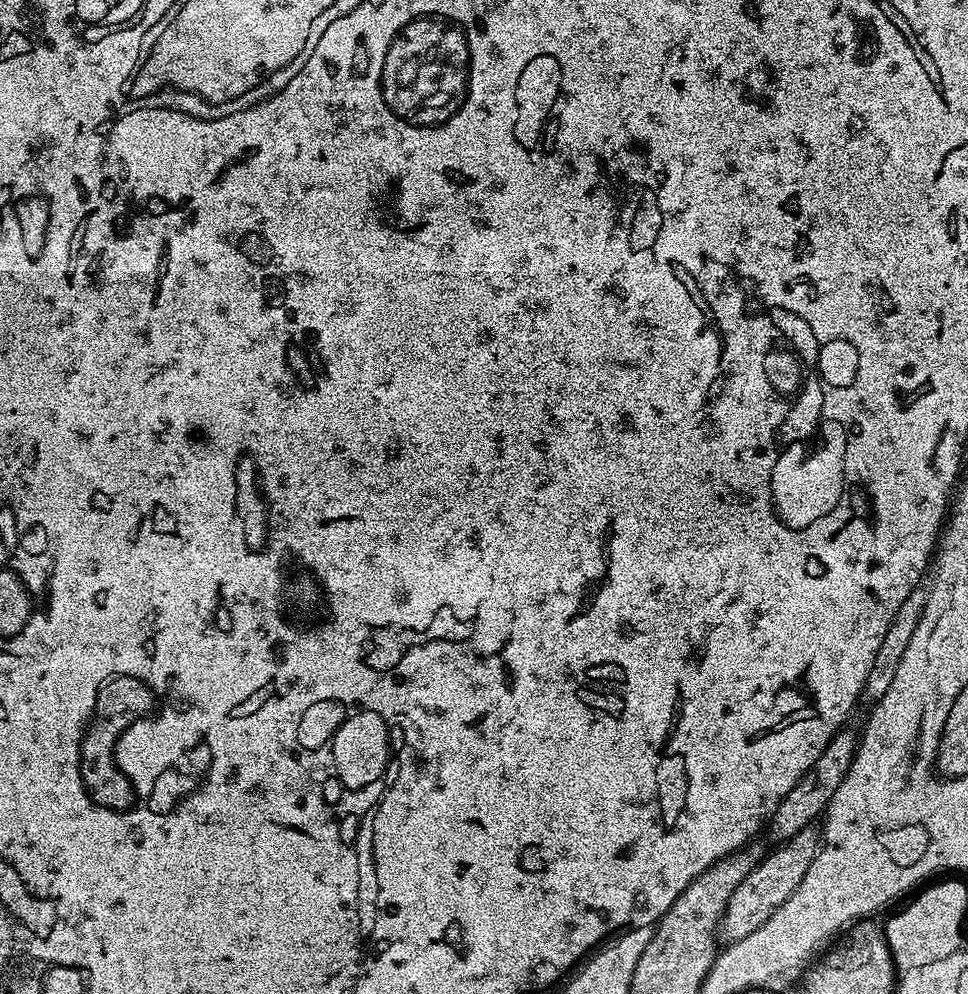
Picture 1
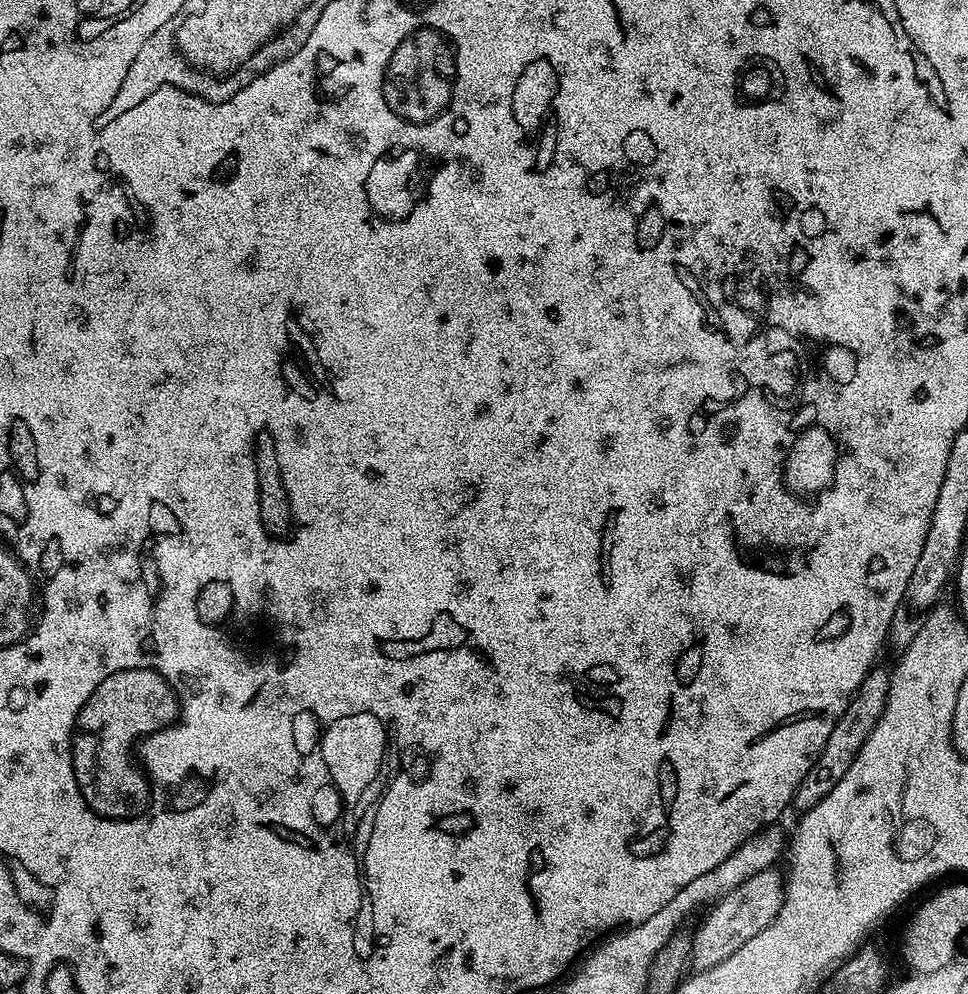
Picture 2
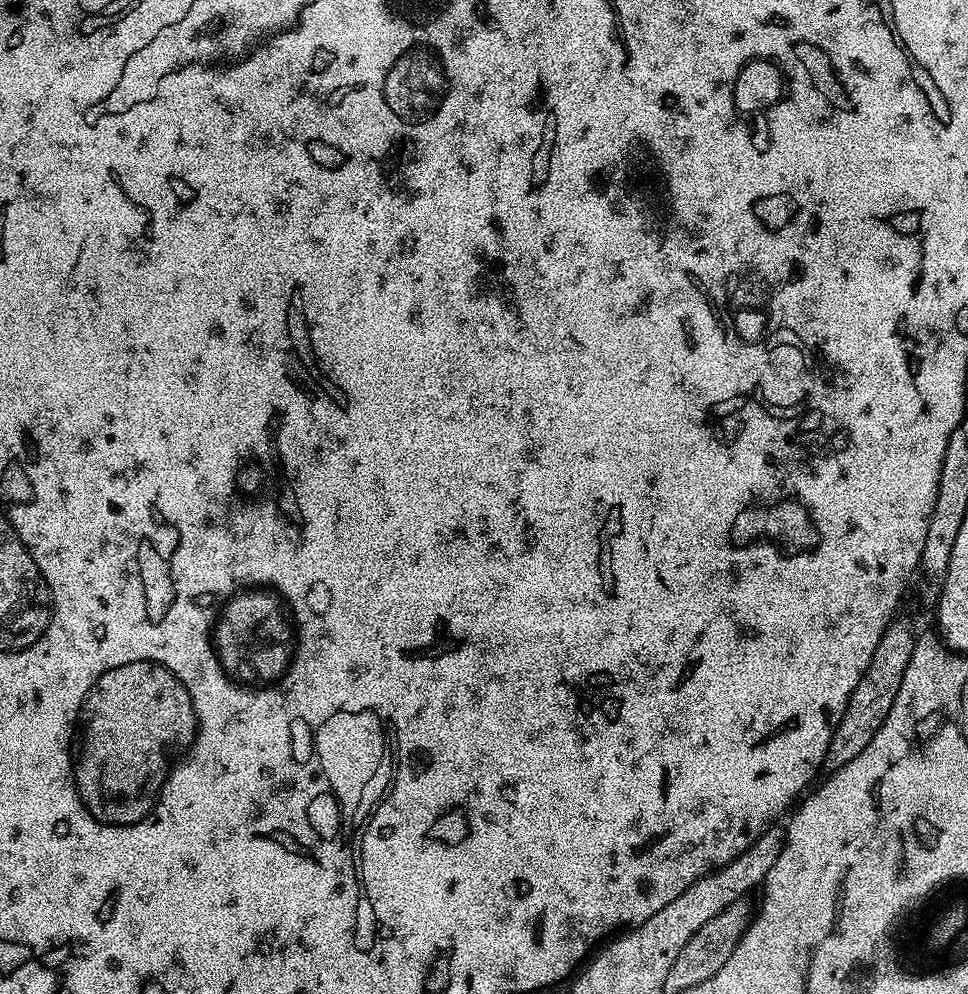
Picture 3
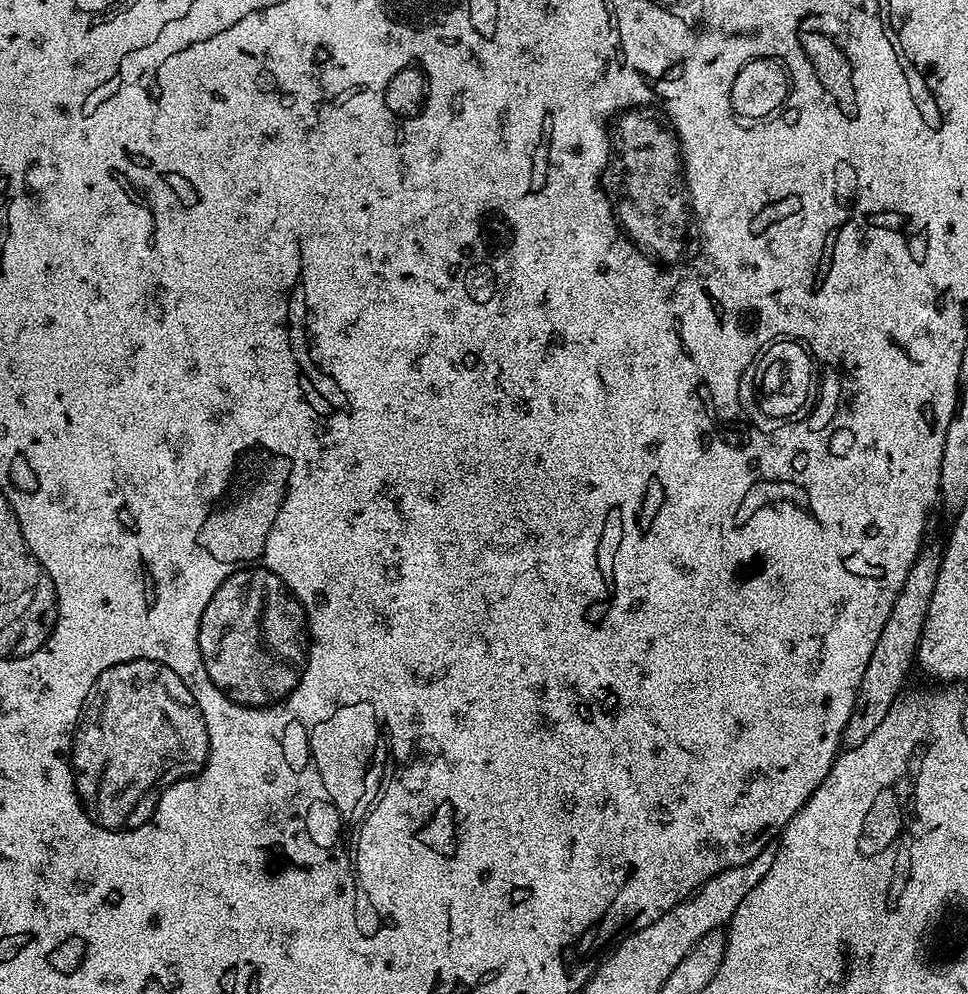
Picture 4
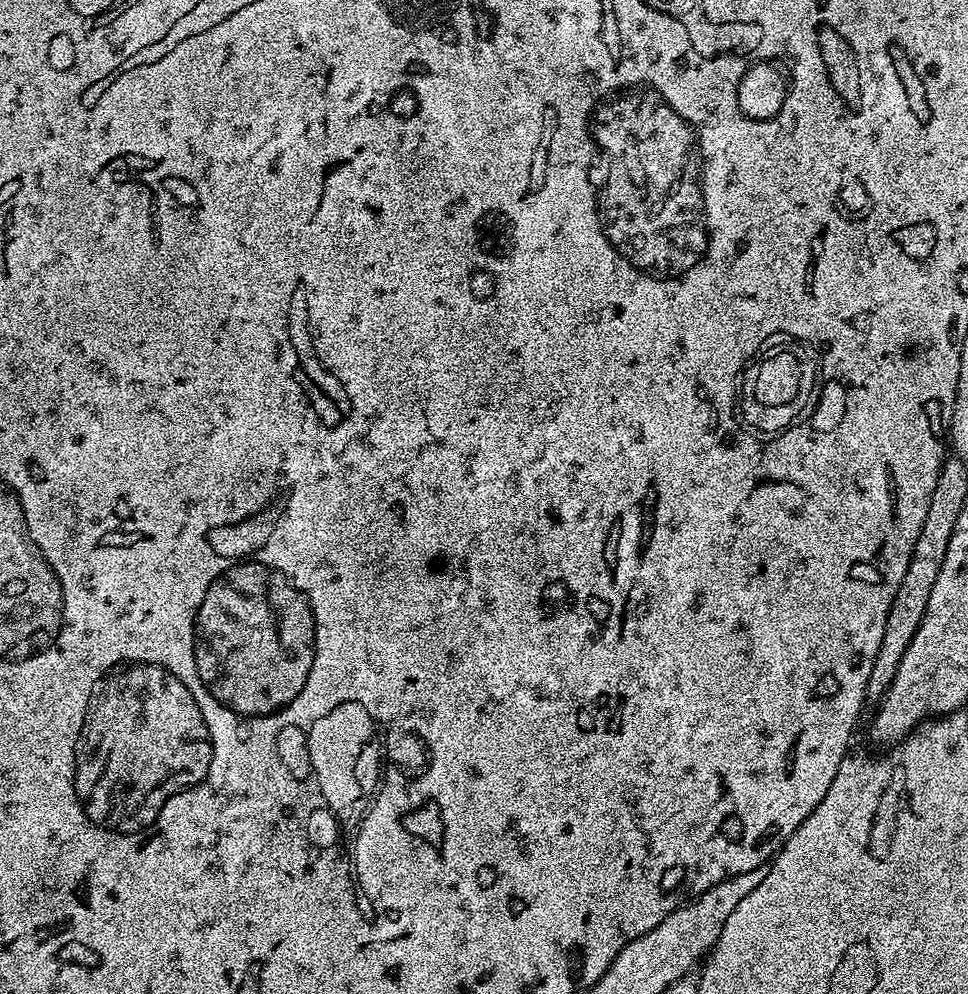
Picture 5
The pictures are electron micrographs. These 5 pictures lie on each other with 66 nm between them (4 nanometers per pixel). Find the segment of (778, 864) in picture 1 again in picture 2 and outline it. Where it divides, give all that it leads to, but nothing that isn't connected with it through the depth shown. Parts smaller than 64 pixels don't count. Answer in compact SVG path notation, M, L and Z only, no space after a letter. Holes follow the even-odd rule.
M773 866L746 878L742 886L730 890L730 894L721 896L703 913L705 916L700 929L690 938L690 964L693 969L713 968L718 966L718 962L726 962L726 958L730 958L734 950L746 946L746 942L750 942L754 934L766 930L766 926L774 922L778 910L782 910L786 883L785 873L781 869L779 872L778 869L779 867Z

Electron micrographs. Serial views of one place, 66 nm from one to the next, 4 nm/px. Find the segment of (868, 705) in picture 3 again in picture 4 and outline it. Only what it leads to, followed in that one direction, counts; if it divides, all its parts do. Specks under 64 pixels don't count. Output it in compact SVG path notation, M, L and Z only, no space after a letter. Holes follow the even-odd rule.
M928 542L921 547L914 566L910 566L910 574L906 574L906 582L902 582L902 590L898 590L898 598L894 598L894 606L890 606L890 618L886 618L886 626L882 626L874 654L870 654L866 674L862 674L862 682L854 698L854 710L850 710L850 718L842 730L840 742L844 748L862 746L862 742L866 742L866 738L870 738L870 734L882 726L882 718L890 714L905 691L904 679L916 664L916 651L924 633L926 614L934 598L934 582L938 582L938 570L943 557L943 547L939 543Z

